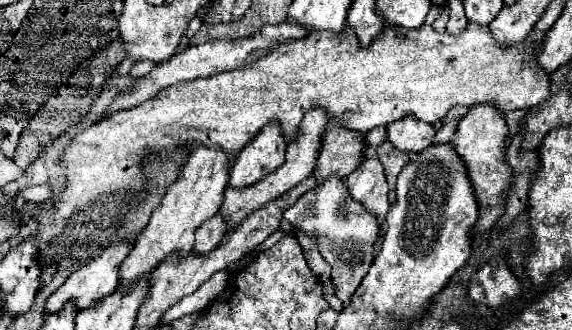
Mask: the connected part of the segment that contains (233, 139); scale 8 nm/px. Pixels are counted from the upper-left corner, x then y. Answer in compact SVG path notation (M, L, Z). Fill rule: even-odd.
M283 21L279 25L263 25L255 35L247 39L213 39L195 47L187 47L181 53L175 53L169 61L153 67L149 75L139 77L131 85L131 89L119 93L115 101L103 111L103 117L107 119L87 127L65 147L63 155L59 157L59 163L65 167L65 187L59 193L59 197L53 197L51 203L27 201L17 211L17 217L21 219L21 223L29 219L37 223L37 227L31 231L31 237L35 237L39 245L37 261L43 273L43 281L53 281L53 277L55 281L65 281L71 273L75 273L75 269L81 269L83 265L87 265L87 261L91 261L91 257L71 257L71 255L95 255L99 253L99 249L105 249L109 243L115 243L125 237L135 239L143 231L153 209L161 205L163 193L167 191L167 183L171 179L169 175L177 167L175 163L157 165L163 171L147 175L147 183L145 183L143 165L149 159L149 155L157 155L159 161L167 161L171 153L175 151L191 151L195 147L219 147L227 153L229 159L235 161L237 153L271 121L279 123L283 139L287 143L295 141L303 115L313 107L325 109L331 121L337 119L339 125L349 131L367 133L373 127L387 125L403 117L415 117L425 123L435 123L443 119L447 111L455 105L473 107L473 105L487 103L487 105L495 105L501 113L515 111L515 109L531 109L551 95L549 75L543 69L539 69L539 65L535 65L537 63L535 53L541 41L533 47L529 47L527 41L523 41L515 47L501 49L495 45L495 39L491 37L489 27L469 23L465 31L467 33L457 35L457 37L443 33L437 39L431 39L429 27L423 25L417 31L411 31L407 39L399 41L393 29L383 29L383 33L375 39L375 43L371 43L365 49L359 45L355 33L349 27L343 29L341 33L333 33L333 31L309 33L299 23ZM75 201L77 201L77 209L65 209L65 207L71 207Z

